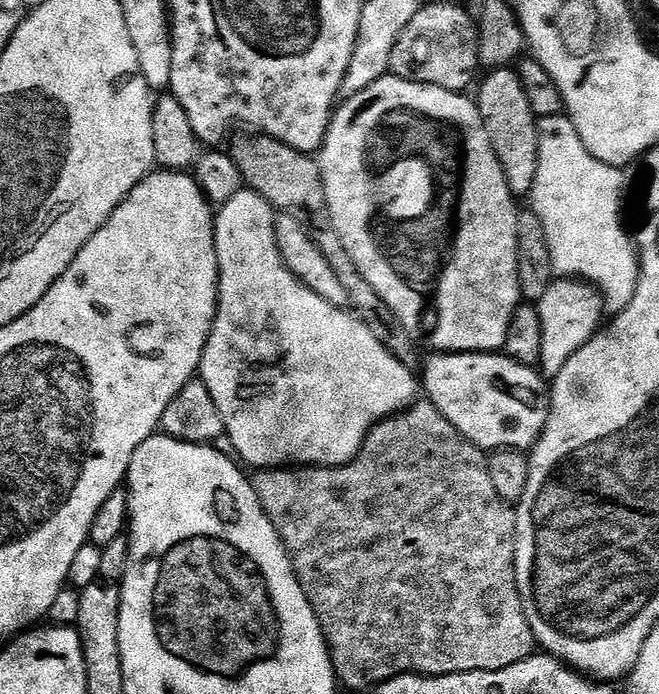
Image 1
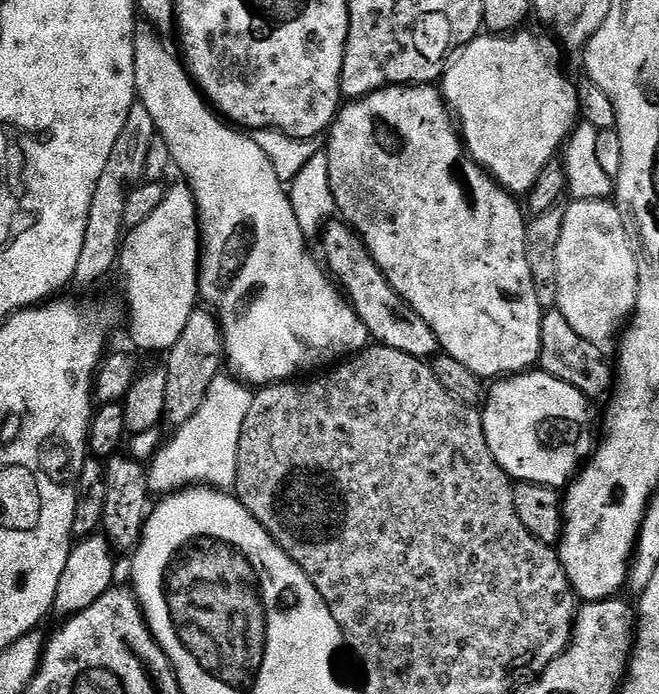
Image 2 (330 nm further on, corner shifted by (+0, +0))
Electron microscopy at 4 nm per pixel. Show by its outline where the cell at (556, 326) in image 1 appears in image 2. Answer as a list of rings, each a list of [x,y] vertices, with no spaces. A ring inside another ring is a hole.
[[[608,198],[572,200],[569,208],[564,212],[564,221],[558,224],[558,235],[555,239],[555,307],[564,315],[566,322],[574,326],[579,336],[593,342],[605,342],[604,340],[610,339],[612,335],[615,337],[625,327],[626,321],[636,311],[636,295],[640,293],[638,282],[640,264],[634,251],[633,241],[632,244],[628,241],[628,228],[624,225],[625,213],[615,203],[612,205],[612,202]]]

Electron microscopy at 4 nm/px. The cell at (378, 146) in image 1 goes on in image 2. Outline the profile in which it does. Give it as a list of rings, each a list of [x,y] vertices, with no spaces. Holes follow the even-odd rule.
[[[432,86],[380,88],[369,96],[345,103],[336,113],[327,140],[330,190],[334,194],[337,213],[344,223],[349,224],[364,239],[365,246],[390,286],[394,286],[396,293],[414,309],[418,318],[422,318],[422,322],[426,322],[426,326],[434,330],[439,351],[450,358],[458,358],[458,362],[462,362],[466,370],[474,370],[474,374],[481,378],[503,378],[529,371],[540,359],[542,309],[536,294],[536,283],[530,274],[530,264],[526,262],[526,242],[530,231],[529,225],[524,225],[526,212],[521,205],[521,209],[516,205],[517,197],[513,193],[505,191],[483,168],[472,161],[448,105],[444,103],[443,95]]]

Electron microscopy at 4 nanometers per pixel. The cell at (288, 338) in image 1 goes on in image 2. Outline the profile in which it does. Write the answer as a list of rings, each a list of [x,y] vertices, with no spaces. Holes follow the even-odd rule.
[[[140,30],[135,33],[134,82],[136,83],[136,99],[144,107],[146,114],[150,114],[156,127],[157,137],[164,141],[171,163],[174,162],[180,167],[181,174],[185,176],[181,177],[186,181],[188,189],[191,190],[192,196],[196,200],[196,218],[200,224],[200,273],[198,275],[200,290],[198,296],[203,303],[205,300],[206,303],[204,304],[211,309],[220,323],[221,334],[224,336],[224,356],[226,357],[227,371],[237,380],[249,386],[267,386],[291,381],[301,374],[315,373],[333,362],[343,361],[357,352],[364,351],[370,344],[366,326],[362,326],[358,314],[348,303],[343,291],[326,275],[325,269],[318,263],[317,257],[315,255],[312,257],[308,253],[309,241],[298,226],[298,220],[294,218],[294,210],[288,197],[285,181],[280,180],[278,174],[274,174],[274,166],[270,166],[270,158],[266,158],[266,154],[262,154],[262,146],[258,146],[258,142],[251,135],[245,134],[241,129],[220,119],[201,96],[199,88],[196,87],[192,77],[188,75],[188,69],[178,59],[177,53],[175,51],[172,53],[156,37],[159,35],[155,31],[147,31],[141,32]]]

